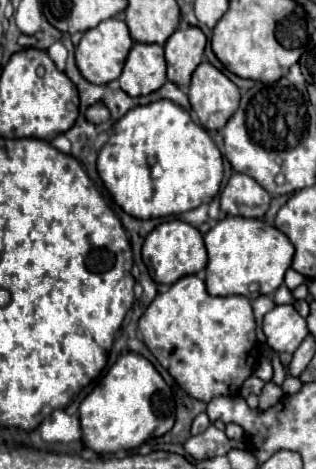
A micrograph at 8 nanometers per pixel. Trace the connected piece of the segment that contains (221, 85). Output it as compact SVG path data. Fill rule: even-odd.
M201 62L189 84L189 102L207 130L221 130L237 110L239 88L211 62Z

